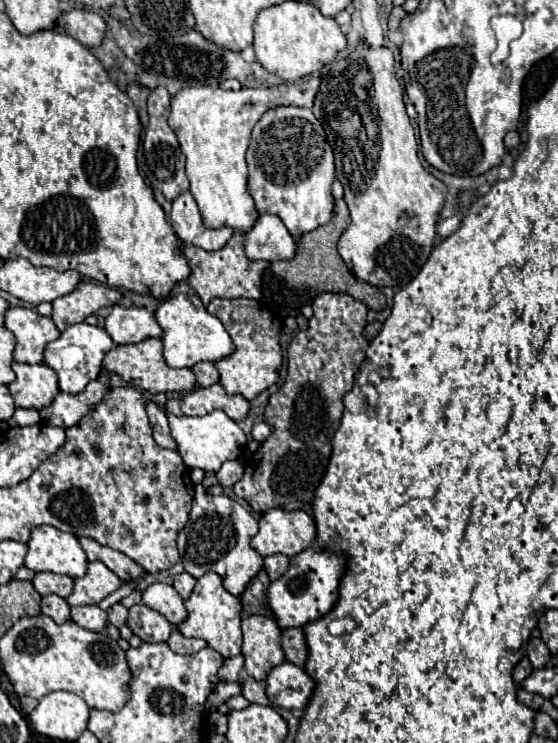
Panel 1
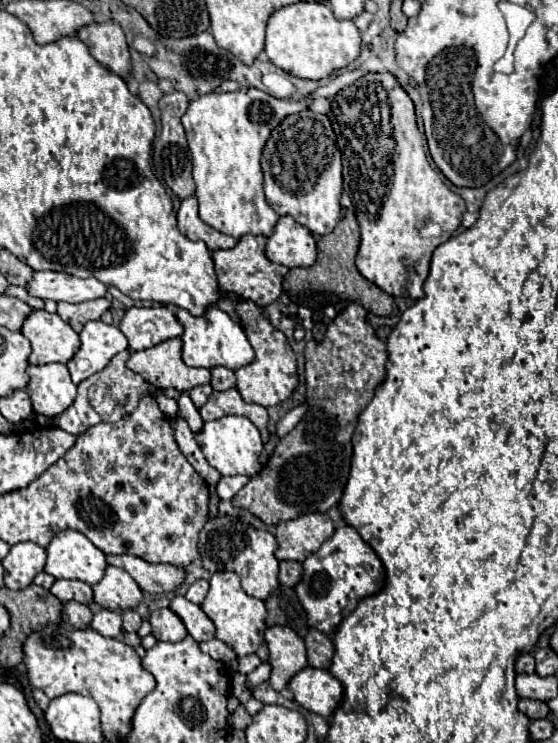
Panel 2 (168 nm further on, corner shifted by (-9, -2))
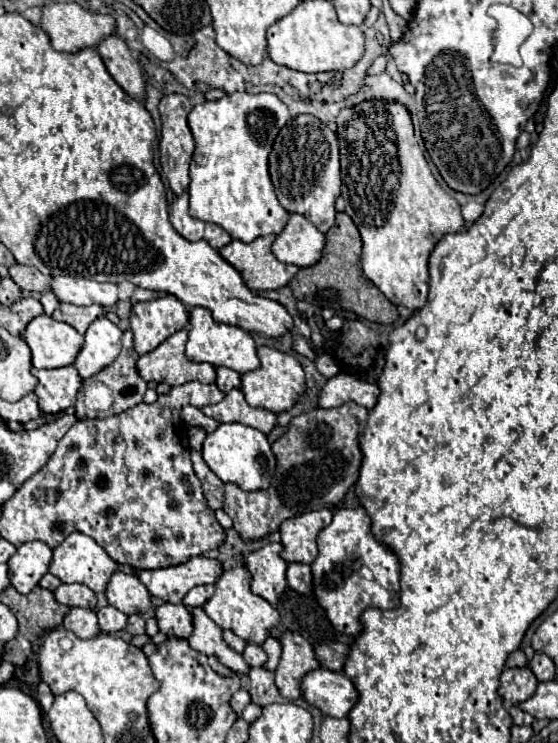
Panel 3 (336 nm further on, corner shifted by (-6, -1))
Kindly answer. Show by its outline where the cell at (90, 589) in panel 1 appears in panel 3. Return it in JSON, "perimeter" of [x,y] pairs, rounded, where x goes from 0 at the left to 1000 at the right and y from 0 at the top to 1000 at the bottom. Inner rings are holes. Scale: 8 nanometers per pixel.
{"perimeter":[[[220,767],[203,770],[203,775],[192,783],[188,802],[199,816],[206,816],[210,821],[217,821],[228,829],[256,826],[271,816],[267,794],[260,791],[260,786],[246,775],[228,773]]]}

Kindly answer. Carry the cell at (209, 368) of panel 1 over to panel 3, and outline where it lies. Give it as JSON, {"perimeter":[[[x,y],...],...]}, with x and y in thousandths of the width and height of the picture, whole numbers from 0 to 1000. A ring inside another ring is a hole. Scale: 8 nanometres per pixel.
{"perimeter":[[[389,495],[389,514],[385,517],[400,530],[407,530],[410,525],[432,520],[432,503],[425,503],[414,495]]]}

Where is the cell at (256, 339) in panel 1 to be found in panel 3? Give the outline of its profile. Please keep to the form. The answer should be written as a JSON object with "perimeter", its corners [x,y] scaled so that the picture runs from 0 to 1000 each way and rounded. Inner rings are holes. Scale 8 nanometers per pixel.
{"perimeter":[[[468,466],[461,471],[461,479],[468,485],[468,495],[432,506],[432,525],[439,530],[443,544],[457,549],[475,549],[486,555],[518,552],[536,536],[536,530],[543,530],[547,525],[547,503],[539,490],[529,485],[529,479],[507,476],[489,466]]]}

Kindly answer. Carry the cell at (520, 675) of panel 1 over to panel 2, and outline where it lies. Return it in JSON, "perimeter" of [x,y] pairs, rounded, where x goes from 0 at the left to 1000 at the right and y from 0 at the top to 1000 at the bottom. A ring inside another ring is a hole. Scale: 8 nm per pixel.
{"perimeter":[[[935,879],[925,887],[925,906],[957,906],[957,884],[953,879]]]}

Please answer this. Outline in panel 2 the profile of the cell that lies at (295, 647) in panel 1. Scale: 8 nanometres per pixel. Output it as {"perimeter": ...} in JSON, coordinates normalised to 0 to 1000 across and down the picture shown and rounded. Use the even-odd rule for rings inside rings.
{"perimeter":[[[556,847],[548,855],[548,873],[552,873],[552,895],[570,900],[591,900],[599,884],[599,865],[595,857],[570,847]]]}

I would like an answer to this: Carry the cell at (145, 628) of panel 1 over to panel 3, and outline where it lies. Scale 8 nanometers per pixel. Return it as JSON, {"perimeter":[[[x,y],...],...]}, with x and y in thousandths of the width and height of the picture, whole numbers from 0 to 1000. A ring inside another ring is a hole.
{"perimeter":[[[292,813],[278,821],[285,851],[299,859],[339,859],[346,851],[346,832],[328,813]]]}

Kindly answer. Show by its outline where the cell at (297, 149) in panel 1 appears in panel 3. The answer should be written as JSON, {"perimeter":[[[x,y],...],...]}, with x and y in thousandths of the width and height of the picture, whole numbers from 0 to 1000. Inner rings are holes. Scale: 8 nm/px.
{"perimeter":[[[539,153],[532,159],[522,159],[507,170],[507,175],[500,175],[500,180],[489,191],[489,202],[482,207],[482,234],[486,234],[486,245],[493,253],[496,269],[514,285],[532,285],[532,288],[554,293],[561,299],[561,304],[579,315],[600,301],[600,269],[611,261],[608,194],[604,194],[600,178],[590,170],[582,170],[572,159],[565,159],[557,153]]]}

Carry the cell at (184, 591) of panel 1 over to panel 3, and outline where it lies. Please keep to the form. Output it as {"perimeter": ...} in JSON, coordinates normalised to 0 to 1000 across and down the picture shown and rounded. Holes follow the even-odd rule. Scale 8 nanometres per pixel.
{"perimeter":[[[364,786],[364,789],[353,789],[346,791],[332,805],[328,805],[328,813],[332,816],[364,816],[378,802],[382,802],[385,791],[378,786]]]}

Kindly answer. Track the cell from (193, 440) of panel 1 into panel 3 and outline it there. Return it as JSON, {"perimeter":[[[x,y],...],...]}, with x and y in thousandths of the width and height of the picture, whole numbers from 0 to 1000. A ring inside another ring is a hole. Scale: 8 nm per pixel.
{"perimeter":[[[428,568],[392,571],[385,581],[371,584],[360,608],[364,608],[367,624],[400,649],[421,649],[435,659],[468,659],[468,657],[478,657],[486,649],[486,638],[493,633],[493,614],[486,608],[478,587],[450,573],[439,573]]]}

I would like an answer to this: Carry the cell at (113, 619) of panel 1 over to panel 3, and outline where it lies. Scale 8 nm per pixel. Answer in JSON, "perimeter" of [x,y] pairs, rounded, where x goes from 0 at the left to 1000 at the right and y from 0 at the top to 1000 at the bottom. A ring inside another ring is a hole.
{"perimeter":[[[238,826],[231,829],[228,834],[228,845],[224,845],[231,853],[260,853],[260,834],[249,829],[249,826]]]}

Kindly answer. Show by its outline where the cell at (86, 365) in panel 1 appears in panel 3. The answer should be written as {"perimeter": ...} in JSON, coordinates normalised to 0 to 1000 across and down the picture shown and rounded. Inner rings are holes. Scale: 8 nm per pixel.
{"perimeter":[[[188,425],[174,428],[152,447],[152,463],[134,485],[134,498],[145,509],[163,509],[195,493],[217,474],[220,447]]]}

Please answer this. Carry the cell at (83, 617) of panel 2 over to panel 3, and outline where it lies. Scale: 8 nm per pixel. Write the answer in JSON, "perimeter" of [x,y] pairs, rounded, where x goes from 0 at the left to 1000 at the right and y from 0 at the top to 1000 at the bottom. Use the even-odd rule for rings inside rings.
{"perimeter":[[[127,818],[113,834],[113,843],[142,859],[167,859],[170,853],[177,853],[174,829],[167,821],[156,818]]]}

